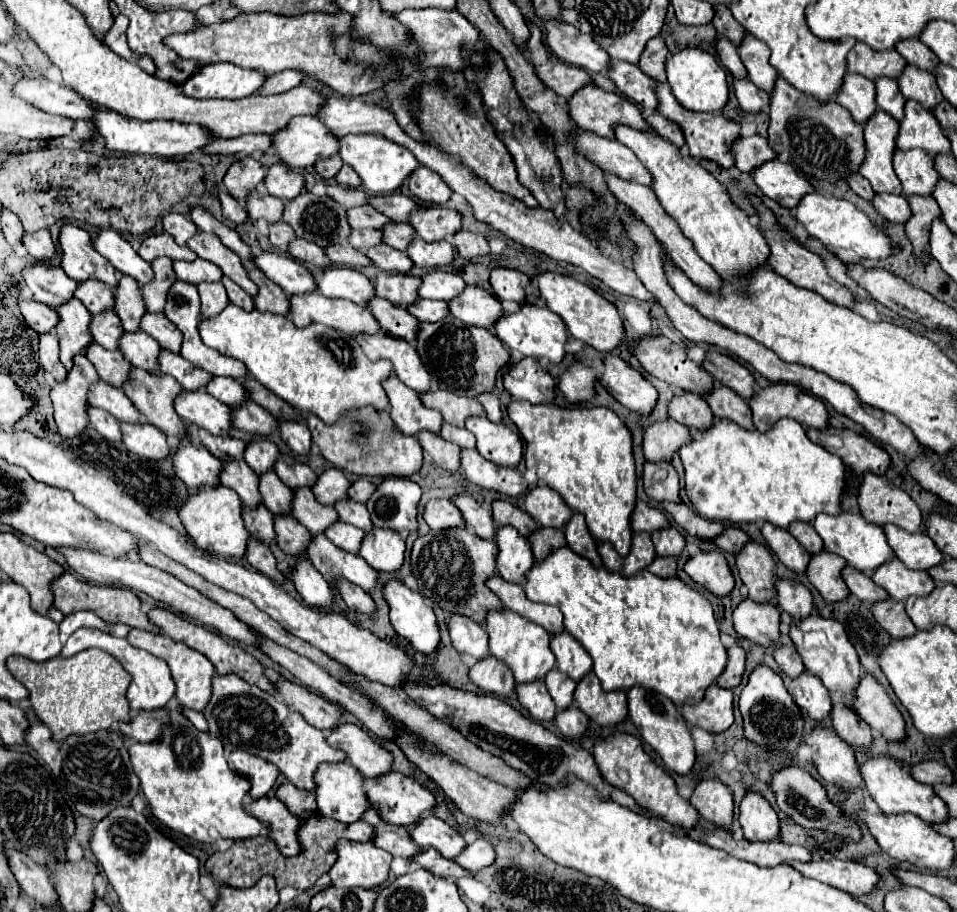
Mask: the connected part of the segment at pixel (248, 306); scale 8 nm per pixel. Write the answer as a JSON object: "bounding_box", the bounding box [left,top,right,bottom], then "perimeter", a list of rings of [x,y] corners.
{"bounding_box":[223,276,255,310],"perimeter":[[[223,276],[223,286],[225,286],[225,290],[227,290],[227,296],[229,296],[229,300],[233,302],[233,304],[237,304],[237,306],[241,306],[241,308],[245,308],[245,310],[253,310],[255,306],[253,306],[253,298],[243,290],[243,288],[239,288],[231,278],[227,278],[227,276]]]}

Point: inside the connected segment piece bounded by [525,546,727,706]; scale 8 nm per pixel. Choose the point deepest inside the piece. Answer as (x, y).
(658, 632)

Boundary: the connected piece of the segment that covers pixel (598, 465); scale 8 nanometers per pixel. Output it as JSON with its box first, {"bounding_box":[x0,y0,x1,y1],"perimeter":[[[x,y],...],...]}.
{"bounding_box":[507,400,637,556],"perimeter":[[[513,400],[513,402],[507,406],[507,414],[509,414],[509,418],[515,422],[515,426],[519,428],[519,432],[521,432],[521,436],[523,436],[523,440],[525,440],[525,464],[527,464],[527,468],[529,468],[529,466],[535,466],[539,480],[541,480],[543,484],[547,484],[549,488],[557,490],[557,492],[561,494],[561,498],[565,500],[565,504],[571,506],[571,510],[581,512],[581,514],[585,516],[587,528],[591,530],[591,534],[593,534],[595,540],[611,542],[621,556],[629,554],[631,536],[633,536],[633,530],[631,530],[631,512],[633,512],[633,506],[635,506],[637,476],[635,476],[635,462],[633,462],[633,454],[631,454],[631,432],[629,432],[627,426],[619,420],[619,416],[617,416],[613,410],[603,408],[603,406],[575,406],[575,408],[567,408],[567,406],[559,406],[559,404],[537,404],[537,406],[533,406],[533,404],[527,402],[527,400]]]}

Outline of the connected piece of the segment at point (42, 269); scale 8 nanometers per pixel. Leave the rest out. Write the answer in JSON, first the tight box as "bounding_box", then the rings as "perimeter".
{"bounding_box":[23,264,77,308],"perimeter":[[[27,264],[23,268],[23,278],[29,290],[33,292],[33,298],[45,302],[51,308],[57,308],[61,306],[61,302],[73,298],[73,290],[77,288],[77,282],[71,280],[59,264]]]}

